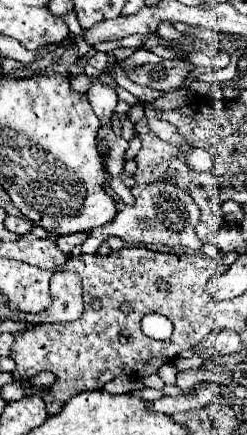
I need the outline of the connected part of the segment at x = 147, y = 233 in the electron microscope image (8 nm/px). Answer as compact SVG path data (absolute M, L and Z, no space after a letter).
M159 181L149 185L135 185L131 187L135 197L133 205L121 207L117 217L101 227L103 235L115 235L125 243L139 243L139 245L169 245L169 247L187 247L187 249L201 249L201 241L195 235L195 225L199 221L199 207L195 205L189 189L179 187L173 181Z

